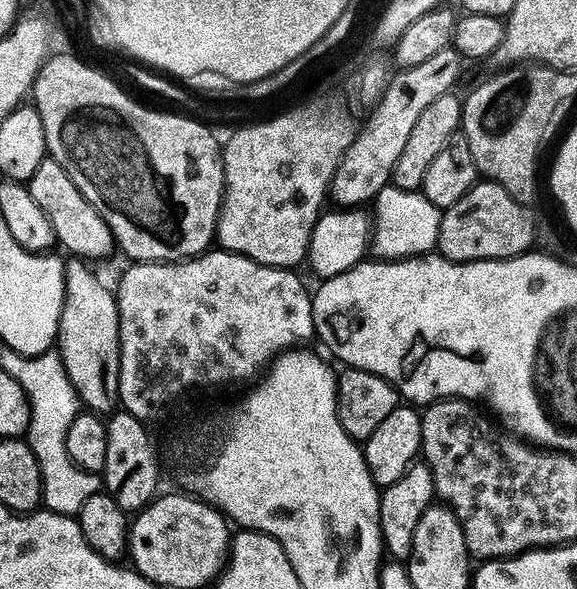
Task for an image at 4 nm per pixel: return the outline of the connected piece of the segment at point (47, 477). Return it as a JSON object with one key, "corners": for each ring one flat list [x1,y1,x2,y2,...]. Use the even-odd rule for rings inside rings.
{"corners":[[45,360,49,368,45,368,45,364,21,364,21,378,18,382,29,395,32,416,27,443,37,455,41,467,44,507,60,516,77,518,91,497,102,491,103,480,98,473,84,472,77,467,71,454,67,454,67,430,71,430,79,414,79,397,67,370,61,372,62,368,57,368,57,362],[33,372,37,372,37,376,33,376],[57,376,61,376,61,384,53,384]]}

